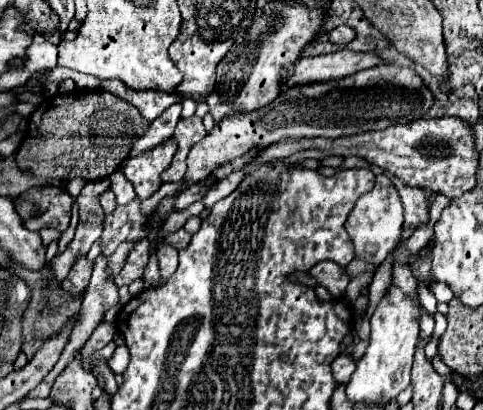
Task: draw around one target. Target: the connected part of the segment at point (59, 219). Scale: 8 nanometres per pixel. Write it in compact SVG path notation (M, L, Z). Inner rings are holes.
M64 190L56 194L50 200L50 208L40 214L38 218L30 218L24 222L24 228L28 230L42 230L42 228L56 228L58 232L64 232L70 222L70 210L72 210L74 198Z

